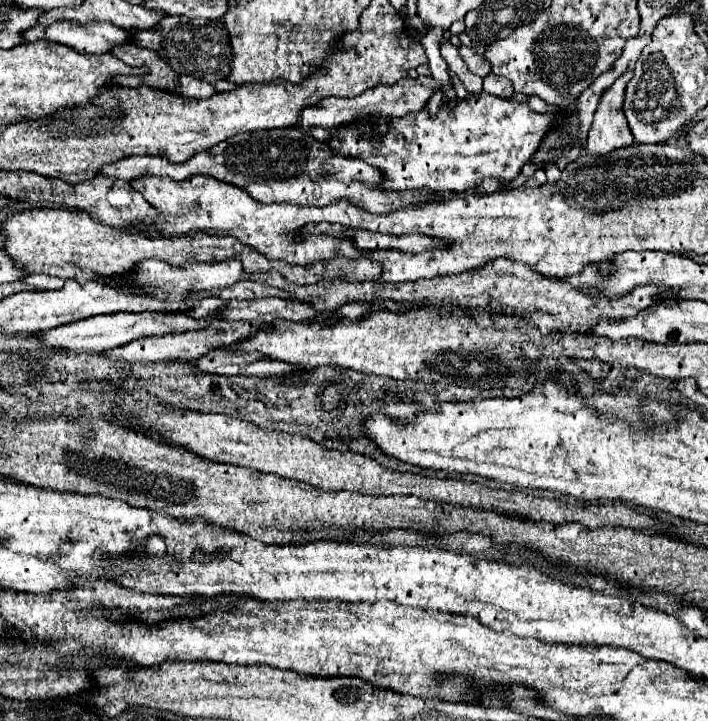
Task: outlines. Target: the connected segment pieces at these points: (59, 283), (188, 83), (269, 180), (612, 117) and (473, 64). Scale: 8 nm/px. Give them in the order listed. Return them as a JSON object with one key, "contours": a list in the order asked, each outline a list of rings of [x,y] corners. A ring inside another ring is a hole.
{"contours":[[[[28,274],[24,278],[20,278],[20,282],[36,288],[36,290],[58,290],[64,286],[62,278],[52,278],[52,276],[44,276],[44,274]]],[[[180,76],[180,84],[172,88],[172,92],[180,96],[190,96],[190,98],[208,98],[210,94],[216,94],[216,90],[208,82],[196,80],[192,76]]],[[[276,128],[276,130],[258,130],[258,132],[236,134],[234,138],[220,142],[220,144],[212,146],[210,150],[198,152],[198,156],[194,156],[192,160],[182,162],[182,164],[174,164],[166,156],[126,156],[122,160],[102,166],[98,170],[98,174],[108,176],[108,178],[120,178],[126,182],[142,178],[142,176],[168,176],[172,180],[186,180],[194,174],[204,174],[204,176],[212,176],[216,180],[246,188],[246,192],[250,192],[250,196],[254,196],[256,200],[262,200],[266,204],[276,202],[276,204],[298,204],[298,206],[328,206],[338,198],[348,198],[354,204],[364,206],[366,210],[370,210],[374,214],[386,214],[394,208],[430,200],[428,190],[404,190],[404,192],[380,190],[378,180],[382,180],[382,176],[376,168],[362,164],[362,160],[350,160],[346,156],[334,156],[332,152],[326,152],[326,148],[322,148],[322,142],[314,140],[310,134],[306,134],[298,128]]],[[[624,72],[602,96],[598,110],[594,114],[592,128],[588,132],[588,140],[584,150],[588,154],[604,156],[618,148],[634,144],[632,132],[622,116],[622,102],[624,102],[624,88],[630,80],[632,72]]],[[[460,46],[460,48],[458,48],[458,54],[462,56],[462,60],[466,62],[466,66],[468,66],[470,72],[474,72],[474,74],[478,74],[478,76],[482,76],[482,78],[490,72],[490,64],[486,62],[486,58],[480,56],[480,54],[476,54],[476,52],[472,52],[470,48]]]]}

